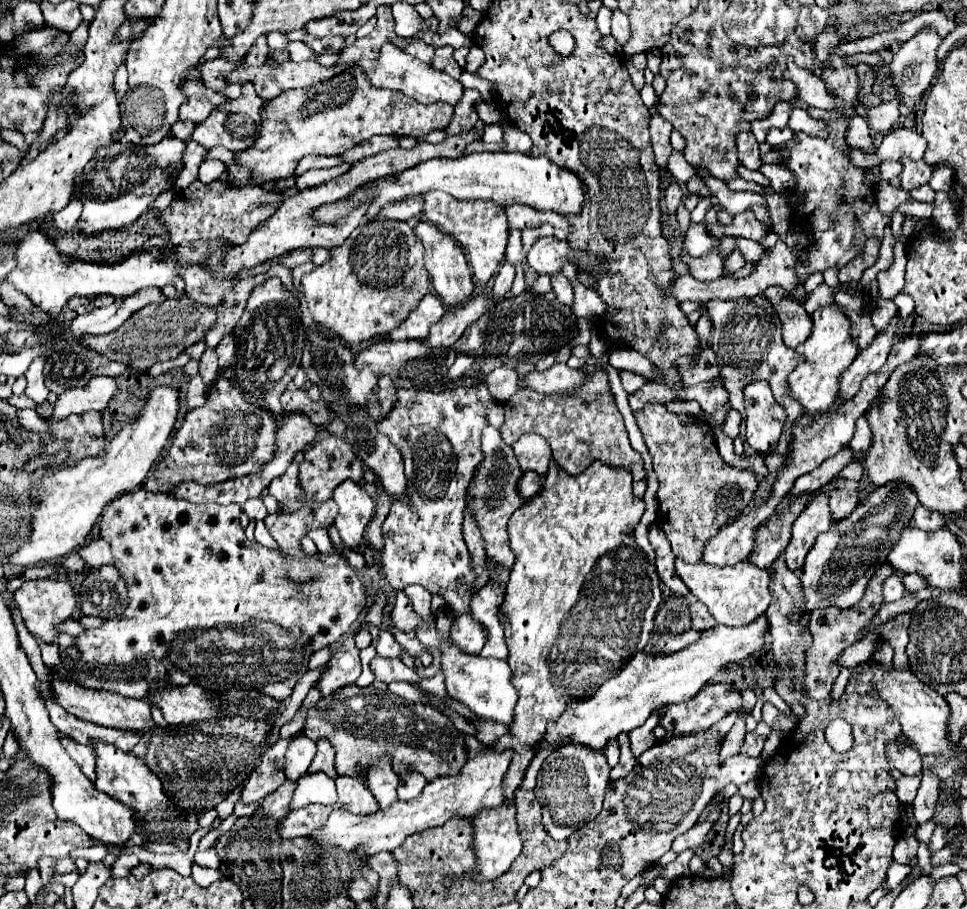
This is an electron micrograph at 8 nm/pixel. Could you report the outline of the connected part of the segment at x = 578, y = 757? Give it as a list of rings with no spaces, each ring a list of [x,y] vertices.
[[[577,745],[559,747],[543,761],[537,777],[537,787],[533,791],[545,809],[543,813],[545,831],[553,839],[567,839],[589,819],[599,815],[603,807],[603,795],[609,785],[609,773],[611,767],[603,751],[589,751]]]

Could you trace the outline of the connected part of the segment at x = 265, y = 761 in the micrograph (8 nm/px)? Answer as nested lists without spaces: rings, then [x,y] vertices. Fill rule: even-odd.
[[[279,739],[271,751],[265,751],[261,757],[261,763],[253,769],[253,773],[247,779],[247,785],[241,793],[241,799],[245,803],[255,803],[267,793],[275,791],[285,781],[285,751],[289,747],[291,739]]]

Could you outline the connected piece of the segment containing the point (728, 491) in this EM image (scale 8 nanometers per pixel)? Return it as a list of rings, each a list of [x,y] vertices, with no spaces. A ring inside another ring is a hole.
[[[659,403],[645,405],[635,417],[659,479],[657,497],[661,509],[657,525],[667,535],[677,559],[696,563],[705,541],[715,537],[727,523],[739,519],[749,507],[757,489],[757,475],[751,469],[731,467],[721,459],[715,447],[715,433],[705,421],[699,421],[701,417],[669,413]]]

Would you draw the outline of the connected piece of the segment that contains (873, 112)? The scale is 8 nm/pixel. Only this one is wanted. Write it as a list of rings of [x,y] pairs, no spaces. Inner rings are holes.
[[[885,101],[877,107],[867,109],[865,113],[869,127],[873,127],[879,133],[889,133],[893,127],[897,127],[899,119],[901,119],[901,111],[899,111],[899,101]]]

